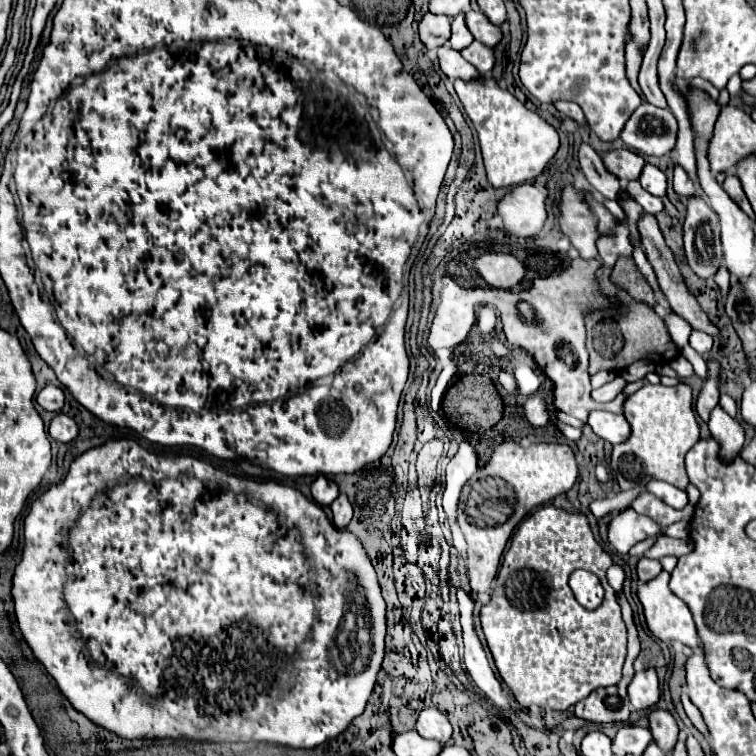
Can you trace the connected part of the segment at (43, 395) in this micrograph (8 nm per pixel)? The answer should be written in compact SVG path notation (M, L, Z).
M47 385L45 389L39 391L37 395L37 403L45 409L45 411L53 411L53 413L59 413L61 407L63 407L63 401L65 401L65 395L59 387L55 385Z

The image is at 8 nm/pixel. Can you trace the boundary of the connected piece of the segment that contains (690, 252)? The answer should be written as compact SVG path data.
M693 195L687 199L687 219L683 227L689 267L701 279L713 277L723 265L723 249L719 239L719 219L703 197Z

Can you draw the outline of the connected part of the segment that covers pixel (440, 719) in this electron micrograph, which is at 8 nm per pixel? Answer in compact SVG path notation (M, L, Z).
M437 707L423 709L417 717L417 727L415 729L419 731L421 737L435 739L443 745L451 739L451 723Z

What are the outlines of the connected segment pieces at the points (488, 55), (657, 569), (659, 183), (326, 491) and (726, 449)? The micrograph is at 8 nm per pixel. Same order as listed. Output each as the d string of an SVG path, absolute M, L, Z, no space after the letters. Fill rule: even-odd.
M473 41L467 49L461 51L461 55L463 55L463 59L467 59L483 75L487 75L493 69L493 63L495 63L493 49L479 43L479 41Z
M641 559L637 565L637 575L639 575L641 583L655 579L661 571L663 571L663 567L661 567L659 559Z
M647 163L643 167L643 173L639 177L639 183L643 185L643 189L647 189L649 193L653 193L657 197L665 197L667 195L667 177L655 165L649 165Z
M317 477L315 481L313 481L313 485L311 485L311 495L313 495L313 499L321 505L321 507L329 507L333 501L335 501L335 497L339 497L339 489L337 489L337 485L329 479L329 477Z
M721 413L713 415L709 421L709 429L711 429L711 435L715 439L719 439L719 443L721 443L721 449L723 449L721 457L723 459L733 459L741 451L745 433L743 433L743 429L737 427L737 423L733 423L731 417L721 417ZM715 421L719 421L719 425L713 425Z

